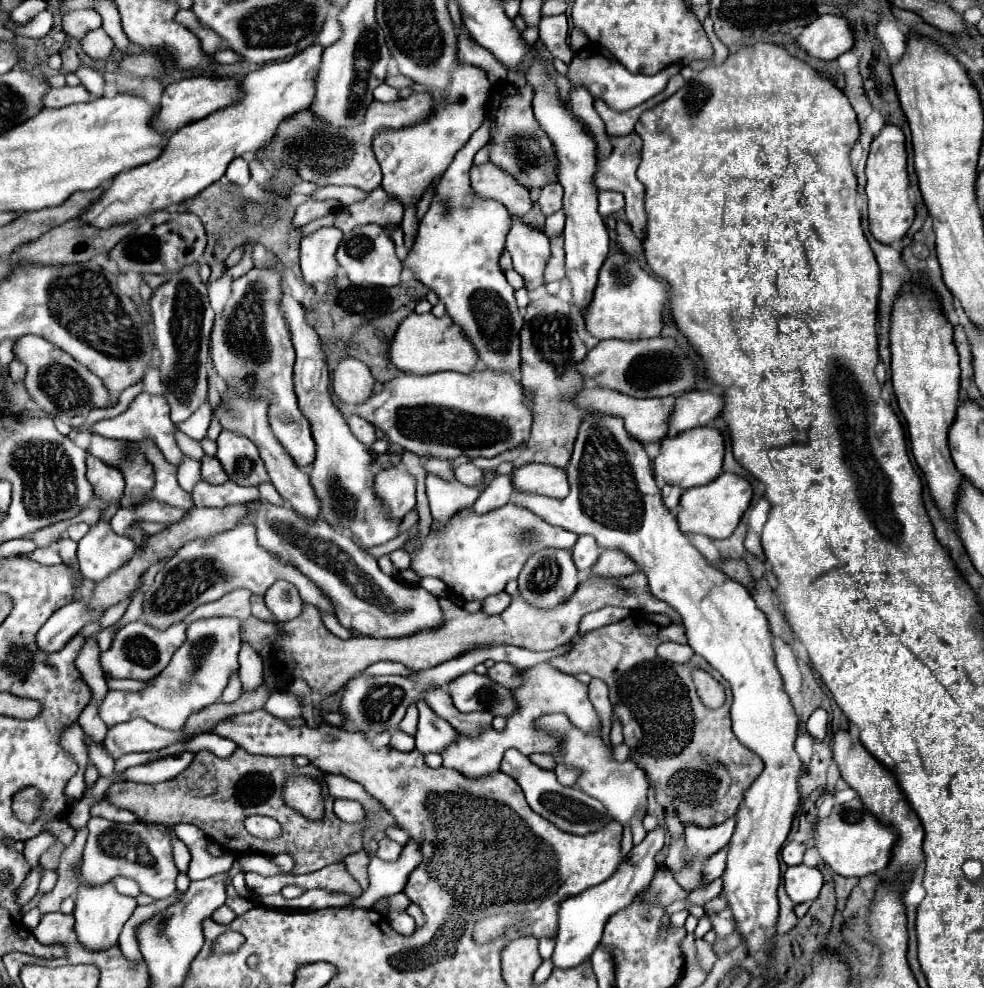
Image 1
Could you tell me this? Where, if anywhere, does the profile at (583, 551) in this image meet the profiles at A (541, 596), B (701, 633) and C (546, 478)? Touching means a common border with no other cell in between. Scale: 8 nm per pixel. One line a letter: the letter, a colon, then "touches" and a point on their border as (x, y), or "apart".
A: touches (573, 561)
B: touches (593, 538)
C: apart

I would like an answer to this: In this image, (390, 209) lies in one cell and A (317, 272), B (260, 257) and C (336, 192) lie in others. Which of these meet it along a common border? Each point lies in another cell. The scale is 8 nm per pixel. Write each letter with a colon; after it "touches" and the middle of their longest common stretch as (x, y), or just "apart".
A: touches (339, 228)
B: apart
C: touches (357, 201)

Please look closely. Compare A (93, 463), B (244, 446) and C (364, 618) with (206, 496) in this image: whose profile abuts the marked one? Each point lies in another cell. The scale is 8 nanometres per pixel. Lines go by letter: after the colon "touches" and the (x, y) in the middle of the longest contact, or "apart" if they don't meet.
A: apart
B: touches (241, 485)
C: touches (252, 500)

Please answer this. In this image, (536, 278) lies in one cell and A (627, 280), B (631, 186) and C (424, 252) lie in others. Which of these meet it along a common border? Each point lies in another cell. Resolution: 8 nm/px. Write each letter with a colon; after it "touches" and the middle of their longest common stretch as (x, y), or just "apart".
A: apart
B: apart
C: touches (506, 235)

